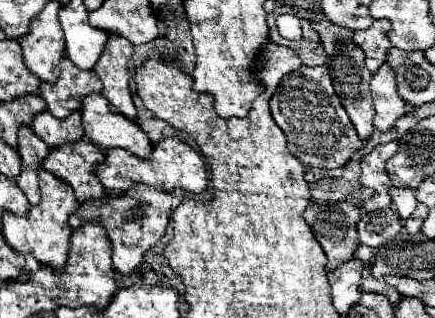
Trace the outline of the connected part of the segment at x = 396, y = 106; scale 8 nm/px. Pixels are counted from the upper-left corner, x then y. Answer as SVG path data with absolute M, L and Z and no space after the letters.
M381 65L381 69L371 79L371 95L375 103L373 125L379 131L389 131L399 117L409 111L409 105L397 93L397 83L391 65Z

